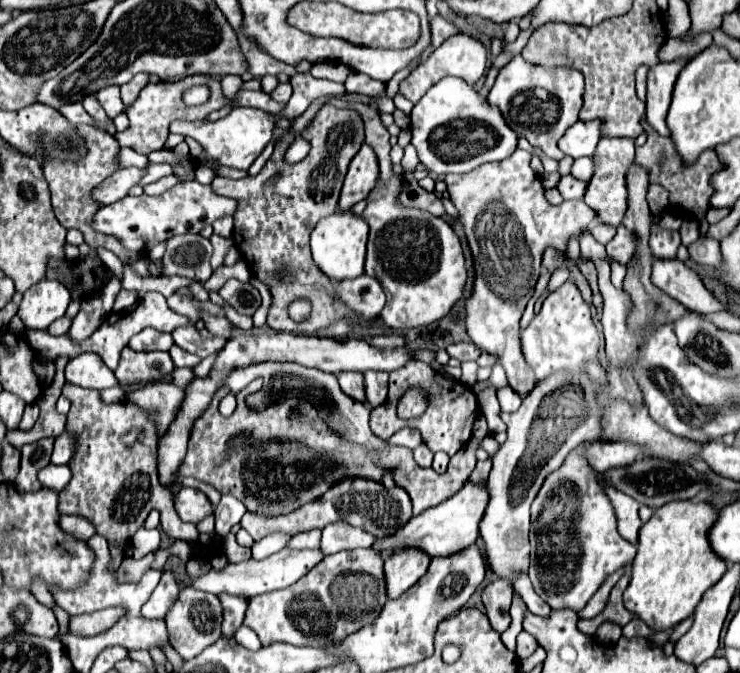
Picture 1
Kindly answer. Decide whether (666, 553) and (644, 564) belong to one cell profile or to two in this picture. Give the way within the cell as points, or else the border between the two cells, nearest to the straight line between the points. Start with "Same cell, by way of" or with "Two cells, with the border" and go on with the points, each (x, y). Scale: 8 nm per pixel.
Same cell, by way of (657, 567)

